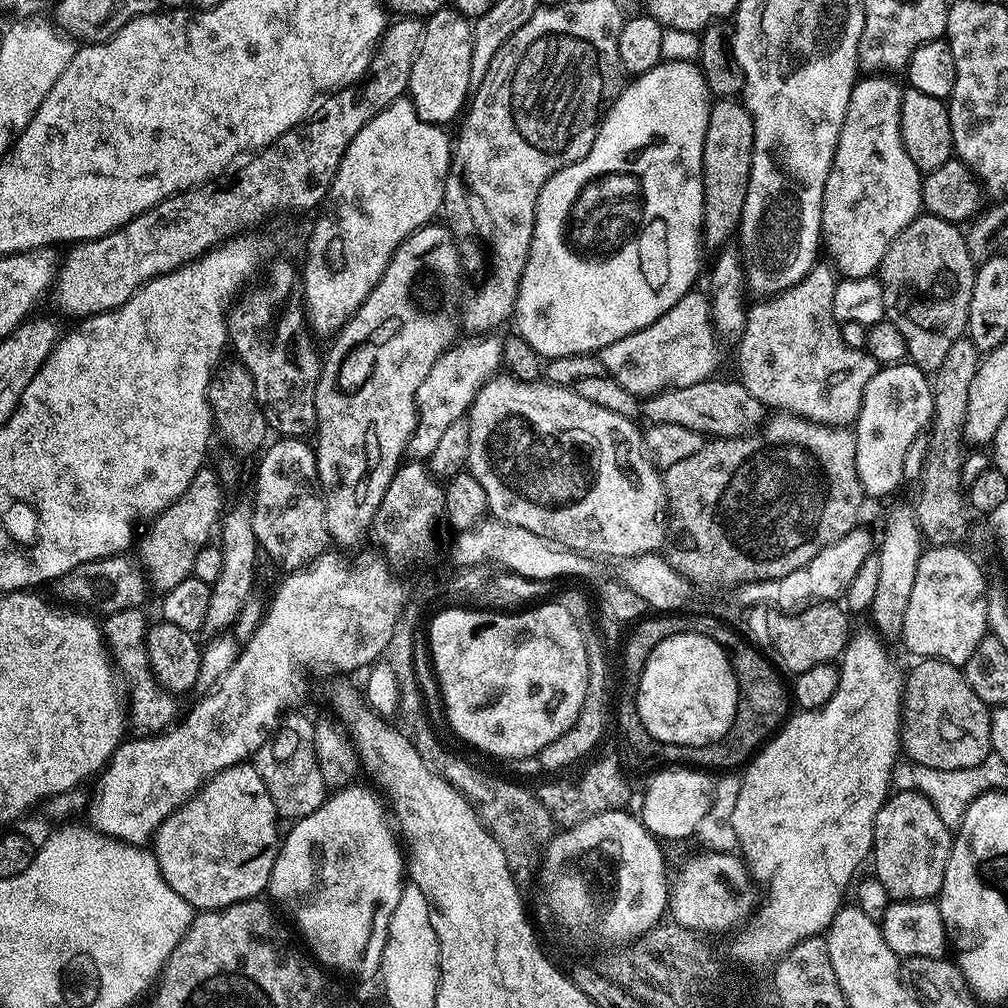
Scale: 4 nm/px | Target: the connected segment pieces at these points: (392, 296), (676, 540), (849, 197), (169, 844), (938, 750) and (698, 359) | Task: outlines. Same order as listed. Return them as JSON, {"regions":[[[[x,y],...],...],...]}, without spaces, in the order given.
{"regions":[[[[436,222],[429,223],[423,228],[419,228],[414,234],[410,234],[398,246],[396,253],[390,258],[382,278],[370,290],[368,297],[362,302],[362,306],[353,316],[347,320],[335,333],[332,349],[326,352],[320,366],[320,381],[316,387],[316,431],[314,433],[314,451],[316,453],[316,469],[320,479],[319,491],[324,498],[324,513],[326,514],[326,526],[329,537],[340,544],[356,544],[365,535],[369,535],[372,519],[382,506],[382,498],[386,494],[386,486],[390,486],[390,478],[394,478],[396,469],[400,467],[405,459],[408,443],[414,434],[416,425],[416,395],[418,386],[422,386],[422,381],[426,374],[430,374],[430,366],[438,362],[438,358],[446,349],[451,348],[456,343],[462,332],[462,293],[466,288],[466,273],[460,264],[460,255],[456,249],[456,243],[452,233],[447,227],[436,225]]],[[[780,410],[780,411],[777,411],[777,412],[776,412],[776,413],[775,413],[775,416],[776,416],[776,440],[777,440],[777,444],[775,444],[775,442],[774,442],[774,441],[772,441],[772,440],[767,440],[767,438],[766,438],[766,437],[764,437],[764,436],[748,436],[748,435],[749,435],[749,434],[741,434],[741,435],[739,435],[739,436],[729,436],[729,437],[727,437],[727,438],[712,438],[712,439],[709,439],[709,440],[708,440],[708,441],[707,441],[707,442],[706,442],[706,443],[705,443],[705,444],[704,444],[704,446],[703,446],[703,448],[702,448],[702,450],[698,450],[698,454],[694,454],[694,455],[693,455],[693,456],[691,456],[691,457],[690,457],[690,458],[682,458],[682,462],[674,462],[674,466],[670,466],[670,467],[669,467],[669,468],[665,468],[665,469],[663,469],[663,472],[662,472],[662,479],[663,479],[663,482],[664,482],[664,499],[665,499],[665,501],[666,501],[666,532],[667,532],[667,535],[668,535],[668,536],[669,536],[669,537],[670,537],[670,544],[671,544],[671,540],[672,540],[672,549],[670,549],[670,550],[669,550],[669,552],[666,552],[666,559],[667,559],[667,561],[668,561],[668,563],[669,563],[669,564],[671,564],[671,565],[672,565],[672,569],[673,569],[673,570],[675,570],[675,571],[676,571],[676,572],[679,572],[679,573],[680,573],[680,575],[681,575],[681,576],[683,576],[683,577],[684,577],[684,579],[685,579],[685,580],[687,580],[687,581],[689,581],[689,582],[691,582],[691,583],[692,583],[692,584],[693,584],[693,585],[696,585],[696,584],[732,584],[732,585],[731,585],[731,586],[739,586],[739,585],[741,585],[741,584],[752,584],[752,583],[754,583],[754,581],[755,581],[755,580],[780,580],[780,579],[782,579],[782,577],[784,577],[784,576],[785,576],[785,575],[786,575],[786,574],[790,574],[790,573],[791,573],[791,572],[793,572],[793,571],[794,571],[794,570],[798,570],[798,569],[799,569],[799,568],[801,568],[801,567],[802,567],[802,566],[806,566],[806,562],[810,562],[810,558],[814,558],[814,554],[818,554],[818,553],[819,553],[819,552],[821,552],[821,550],[822,550],[822,549],[824,549],[824,548],[825,548],[825,547],[826,547],[826,546],[830,546],[830,545],[831,545],[831,544],[833,544],[833,543],[834,543],[834,542],[838,542],[838,541],[839,541],[839,540],[841,540],[841,538],[843,538],[843,536],[845,536],[845,535],[846,535],[846,534],[850,534],[850,530],[851,530],[851,529],[852,529],[852,528],[854,528],[854,527],[857,527],[857,524],[858,524],[858,521],[859,521],[859,520],[856,520],[856,519],[858,519],[858,518],[859,518],[859,516],[860,516],[860,507],[862,507],[862,506],[863,506],[863,504],[864,504],[864,503],[866,503],[866,497],[865,497],[865,494],[864,494],[864,488],[863,488],[863,487],[862,487],[862,485],[860,485],[860,479],[859,479],[859,478],[858,478],[858,466],[857,466],[857,465],[856,465],[856,433],[855,433],[855,431],[853,431],[853,429],[852,429],[852,428],[851,428],[851,427],[848,427],[848,426],[837,426],[837,425],[834,425],[834,424],[819,424],[819,423],[818,423],[818,422],[816,422],[816,421],[814,421],[814,420],[808,420],[808,419],[807,419],[807,417],[805,417],[805,416],[795,416],[795,415],[794,415],[794,414],[793,414],[793,413],[792,413],[792,412],[785,412],[785,411],[783,411],[783,410]]],[[[868,74],[865,80],[857,79],[822,194],[822,244],[832,254],[835,271],[844,278],[873,275],[886,258],[890,242],[922,212],[922,173],[906,154],[900,133],[904,93],[888,76]]],[[[251,763],[235,764],[226,770],[213,776],[195,796],[188,799],[174,814],[170,816],[160,827],[160,831],[154,837],[154,855],[162,878],[166,878],[166,882],[170,886],[170,890],[174,890],[174,894],[178,894],[187,902],[193,910],[215,910],[218,908],[228,908],[231,904],[237,904],[243,900],[255,900],[268,887],[268,879],[274,870],[274,862],[276,856],[280,852],[282,843],[282,832],[276,829],[278,817],[276,815],[276,807],[270,798],[270,790],[266,790],[266,782],[262,782],[262,778],[258,774],[258,770]]],[[[927,658],[916,662],[909,671],[904,683],[904,707],[902,709],[902,752],[911,763],[921,764],[922,766],[930,766],[935,770],[964,770],[967,767],[978,766],[980,762],[988,755],[992,754],[990,746],[990,718],[992,717],[989,705],[982,702],[982,698],[978,698],[978,694],[974,694],[974,690],[970,690],[970,682],[966,682],[963,671],[955,664],[948,664],[945,660],[929,660]]],[[[699,290],[686,293],[662,318],[655,320],[650,326],[630,334],[626,338],[618,338],[610,346],[600,349],[598,353],[599,363],[608,375],[613,376],[618,383],[626,386],[630,394],[637,398],[647,398],[654,392],[661,392],[666,388],[681,388],[682,386],[694,386],[703,380],[713,379],[720,368],[720,343],[721,337],[716,331],[712,321],[712,306],[707,295]]]]}

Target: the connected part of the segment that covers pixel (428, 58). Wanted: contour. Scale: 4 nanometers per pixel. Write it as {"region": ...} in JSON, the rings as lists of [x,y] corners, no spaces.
{"region":[[[452,6],[439,8],[424,20],[424,33],[420,39],[420,49],[414,58],[414,66],[410,70],[407,90],[422,122],[448,126],[452,119],[455,121],[465,111],[474,84],[470,74],[472,30],[469,17],[463,16]]]}

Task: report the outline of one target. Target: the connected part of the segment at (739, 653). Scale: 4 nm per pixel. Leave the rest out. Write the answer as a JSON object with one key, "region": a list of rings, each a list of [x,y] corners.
{"region":[[[712,614],[708,620],[691,620],[691,618],[672,620],[672,624],[660,624],[660,628],[700,628],[700,634],[706,638],[714,638],[714,642],[718,642],[718,646],[724,648],[724,651],[728,653],[728,659],[732,661],[732,669],[738,686],[736,717],[733,718],[730,730],[722,739],[695,746],[663,744],[660,752],[664,752],[664,756],[672,756],[672,752],[680,752],[680,756],[690,757],[689,765],[701,770],[713,770],[712,768],[736,770],[736,767],[739,769],[747,765],[748,761],[776,735],[789,715],[790,692],[786,684],[780,681],[781,673],[763,651],[756,647],[755,643],[749,642],[743,635],[740,637],[734,629],[727,628],[720,621],[719,615]]]}

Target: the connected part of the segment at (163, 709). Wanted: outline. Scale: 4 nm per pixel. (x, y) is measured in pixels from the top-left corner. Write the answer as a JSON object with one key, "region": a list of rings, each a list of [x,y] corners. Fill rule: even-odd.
{"region":[[[140,608],[109,612],[103,617],[102,631],[115,667],[119,669],[126,681],[126,696],[130,701],[131,727],[137,728],[140,731],[137,733],[140,734],[159,734],[177,723],[177,697],[156,680],[151,670],[150,654],[147,653],[150,620],[147,620],[142,613]],[[126,679],[128,679],[128,684]]]}

